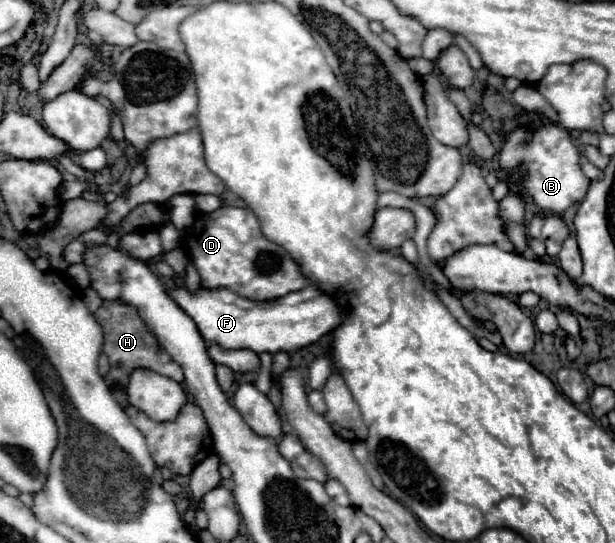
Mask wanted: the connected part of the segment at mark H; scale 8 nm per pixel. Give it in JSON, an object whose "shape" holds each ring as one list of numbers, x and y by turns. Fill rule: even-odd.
{"shape":[[104,302,94,312,94,318,98,320,98,324,104,330,104,352,110,358,110,372,106,376,108,386,122,386,124,388,128,384,130,372,136,370,136,368,154,370,154,372,158,372,162,376,168,376,176,382,184,380,182,368,164,352,164,348,150,334,150,330,140,320,140,316,136,314,134,308,128,308,126,304,120,304,120,302]]}

